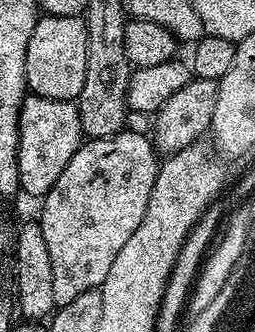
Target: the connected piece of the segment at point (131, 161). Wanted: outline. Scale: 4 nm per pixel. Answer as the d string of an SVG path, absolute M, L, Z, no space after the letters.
M127 129L119 131L110 138L90 138L82 141L81 146L75 152L75 156L71 156L67 168L63 168L62 174L59 175L59 180L55 180L55 184L45 194L43 201L40 203L40 206L42 206L39 221L43 228L43 240L47 240L47 252L51 255L55 307L71 304L71 300L75 300L75 296L83 296L83 292L96 290L101 287L103 280L107 280L107 272L111 268L111 263L115 261L115 256L119 256L119 248L123 248L123 244L127 244L131 232L135 232L135 228L139 228L139 220L143 220L143 212L147 212L147 200L151 200L151 188L155 188L155 176L157 175L158 165L159 154L154 147L154 143L146 135L136 135L135 132Z

